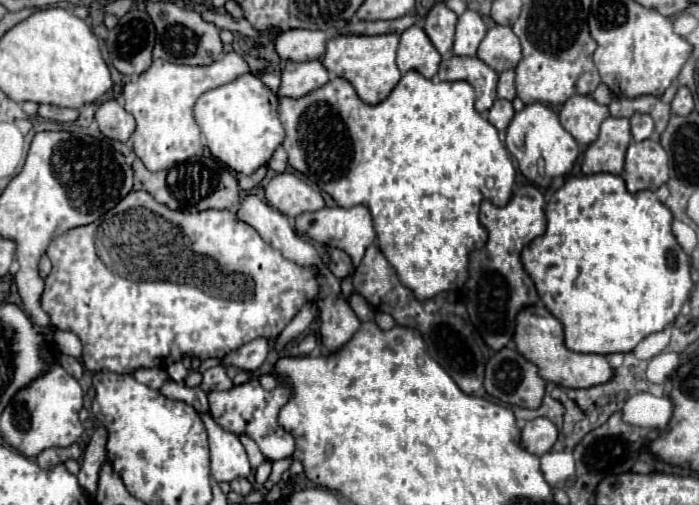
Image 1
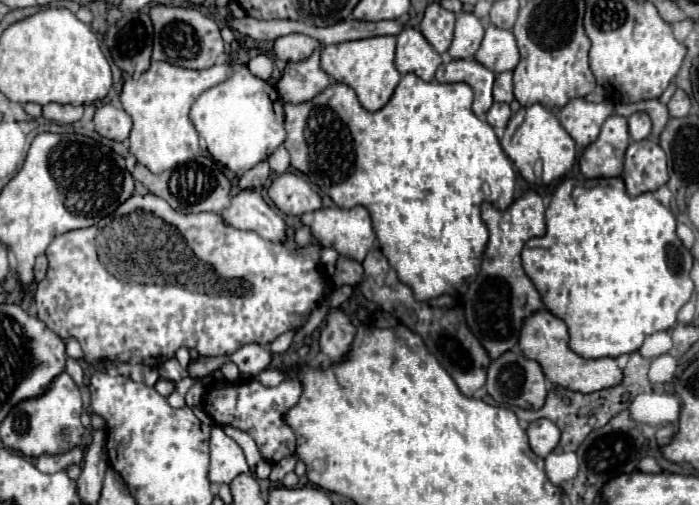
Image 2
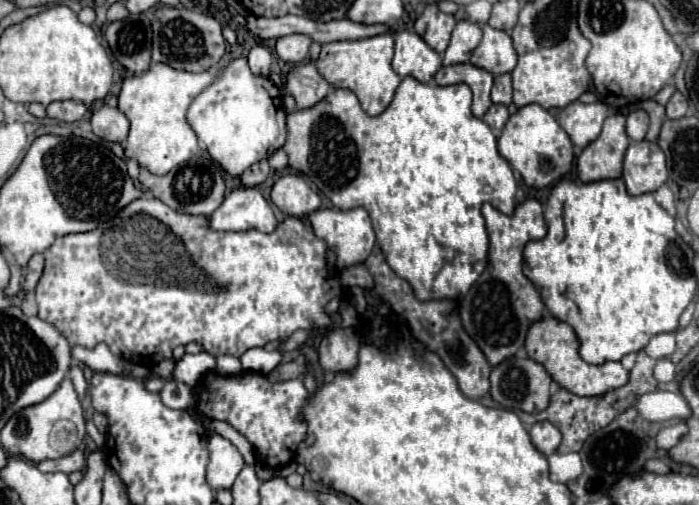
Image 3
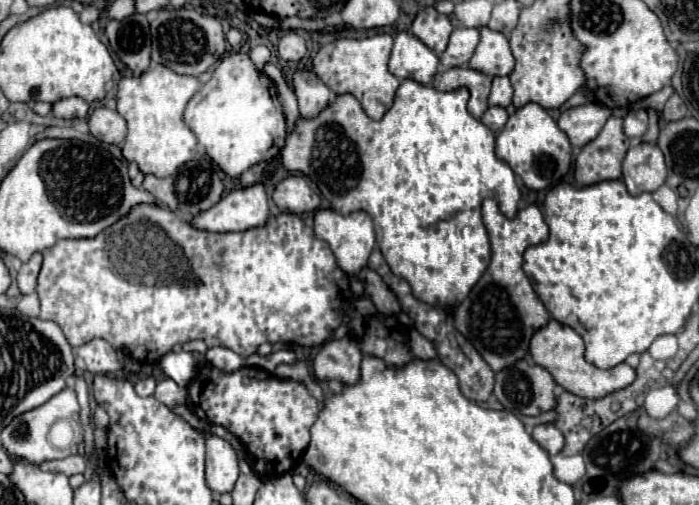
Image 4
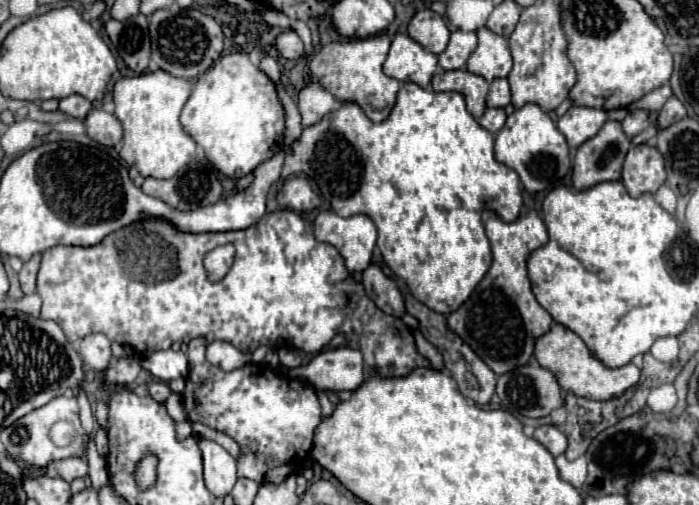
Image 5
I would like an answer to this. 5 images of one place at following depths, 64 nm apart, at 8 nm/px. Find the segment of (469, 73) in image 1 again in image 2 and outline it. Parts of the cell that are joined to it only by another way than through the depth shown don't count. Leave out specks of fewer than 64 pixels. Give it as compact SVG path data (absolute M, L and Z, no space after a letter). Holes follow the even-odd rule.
M476 60L444 62L436 72L436 80L440 84L452 84L452 82L470 84L470 88L474 90L474 114L476 116L484 116L484 112L492 106L494 72L490 72L486 66L482 66Z

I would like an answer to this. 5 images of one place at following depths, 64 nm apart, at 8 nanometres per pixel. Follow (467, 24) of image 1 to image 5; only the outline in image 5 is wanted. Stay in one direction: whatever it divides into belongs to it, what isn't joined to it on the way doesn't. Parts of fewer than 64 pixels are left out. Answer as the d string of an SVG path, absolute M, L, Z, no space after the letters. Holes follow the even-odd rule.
M456 30L450 34L448 48L438 56L438 66L442 70L460 70L466 66L468 56L476 48L476 32Z

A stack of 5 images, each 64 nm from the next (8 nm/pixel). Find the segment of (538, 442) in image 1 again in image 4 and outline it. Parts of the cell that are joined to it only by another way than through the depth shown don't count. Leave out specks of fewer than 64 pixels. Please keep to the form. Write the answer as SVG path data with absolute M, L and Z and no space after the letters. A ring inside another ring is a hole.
M540 424L534 428L532 438L550 454L556 456L564 448L564 436L554 424Z

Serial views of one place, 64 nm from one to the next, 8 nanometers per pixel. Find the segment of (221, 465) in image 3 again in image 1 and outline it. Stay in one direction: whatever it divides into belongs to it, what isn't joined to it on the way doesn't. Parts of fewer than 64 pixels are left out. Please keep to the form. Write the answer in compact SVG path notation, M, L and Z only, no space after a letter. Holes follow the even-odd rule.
M209 413L202 414L210 442L210 468L216 482L232 482L240 476L250 476L250 464L238 436L218 426Z

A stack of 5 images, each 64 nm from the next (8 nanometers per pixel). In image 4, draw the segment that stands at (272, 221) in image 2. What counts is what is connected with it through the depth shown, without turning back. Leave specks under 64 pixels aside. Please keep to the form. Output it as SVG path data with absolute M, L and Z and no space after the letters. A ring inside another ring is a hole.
M260 180L254 186L232 190L214 208L198 212L190 224L208 232L238 232L262 226L270 216L266 200L266 184Z

